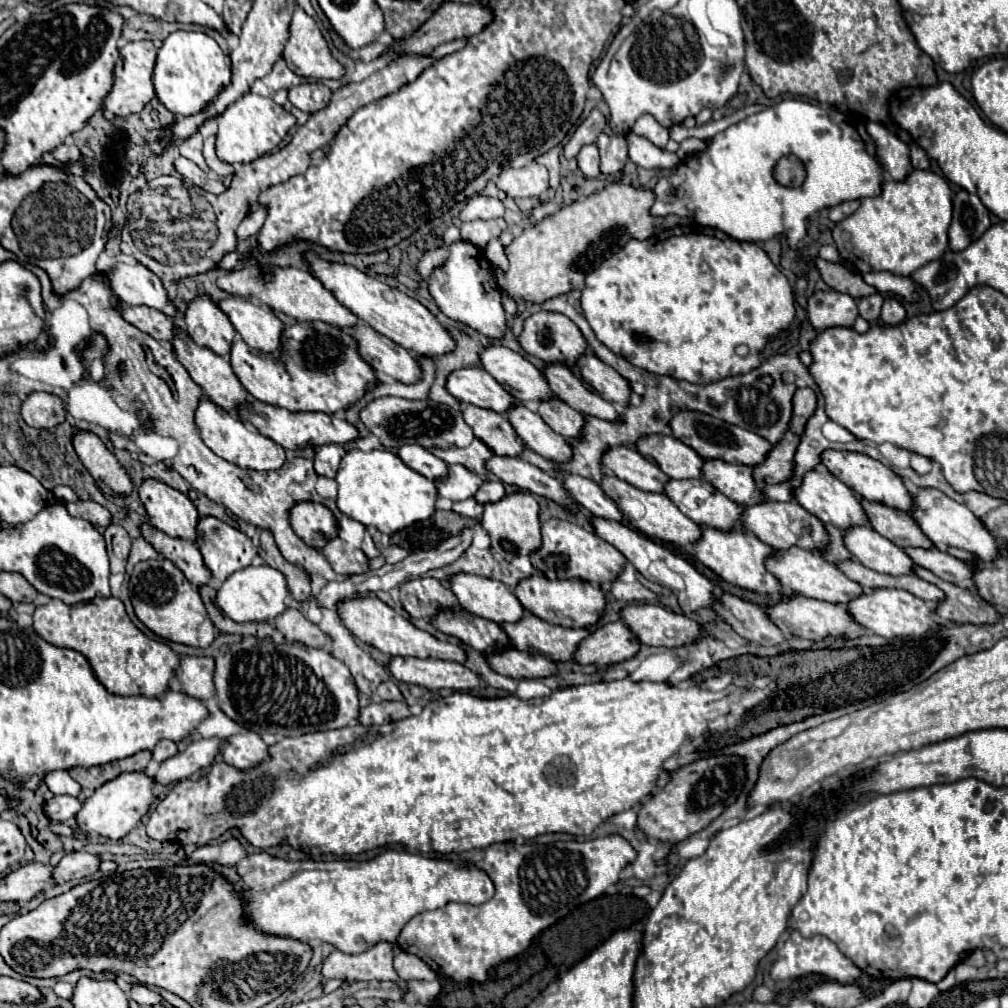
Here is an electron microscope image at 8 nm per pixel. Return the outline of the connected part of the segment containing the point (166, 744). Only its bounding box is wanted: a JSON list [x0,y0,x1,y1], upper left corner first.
[152,739,178,761]

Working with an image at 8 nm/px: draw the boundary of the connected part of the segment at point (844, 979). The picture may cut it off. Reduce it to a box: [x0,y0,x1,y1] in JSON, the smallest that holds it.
[770,931,862,985]

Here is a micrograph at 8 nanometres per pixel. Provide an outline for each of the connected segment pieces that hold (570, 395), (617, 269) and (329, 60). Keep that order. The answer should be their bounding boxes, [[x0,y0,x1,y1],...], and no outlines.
[[544,363,620,421],[582,225,796,383],[284,7,346,79]]

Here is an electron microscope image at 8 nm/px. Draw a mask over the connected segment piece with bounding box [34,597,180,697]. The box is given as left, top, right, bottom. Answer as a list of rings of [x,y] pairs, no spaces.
[[[94,597],[86,603],[66,605],[52,599],[34,613],[36,633],[56,647],[80,651],[92,665],[98,681],[114,695],[164,697],[180,657],[160,641],[146,637],[128,617],[124,603],[116,597]]]

